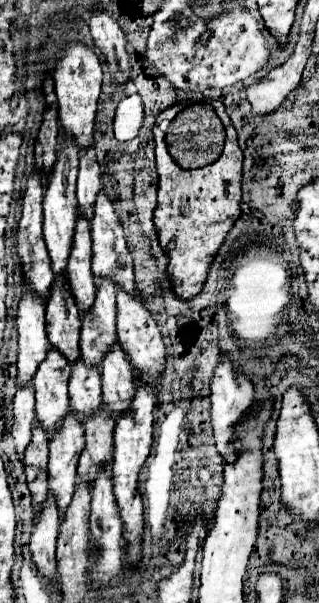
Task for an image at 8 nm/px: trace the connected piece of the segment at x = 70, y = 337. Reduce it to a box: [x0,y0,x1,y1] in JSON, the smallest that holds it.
[46,276,80,362]

